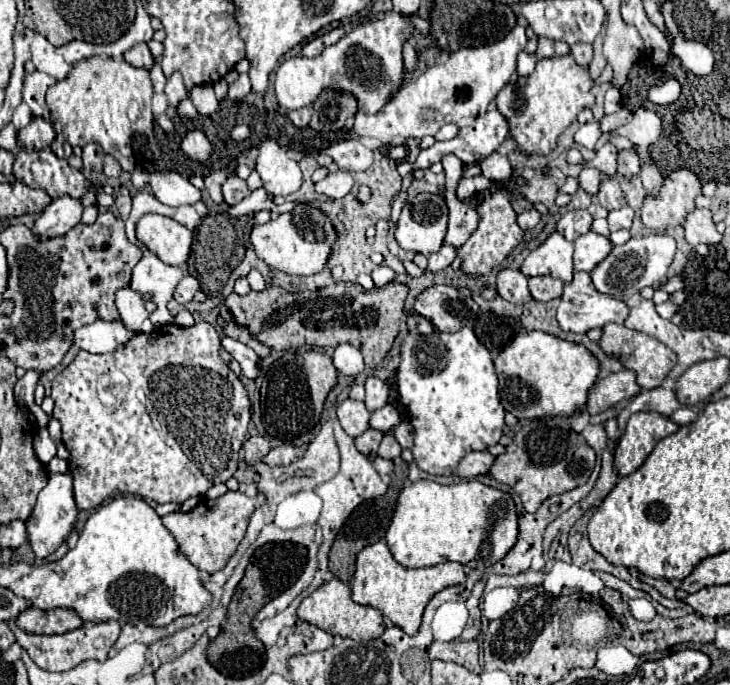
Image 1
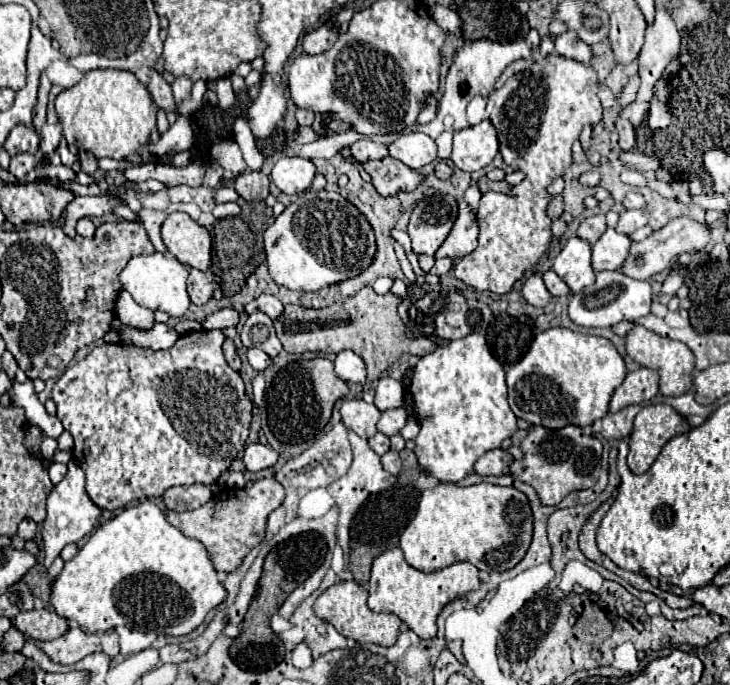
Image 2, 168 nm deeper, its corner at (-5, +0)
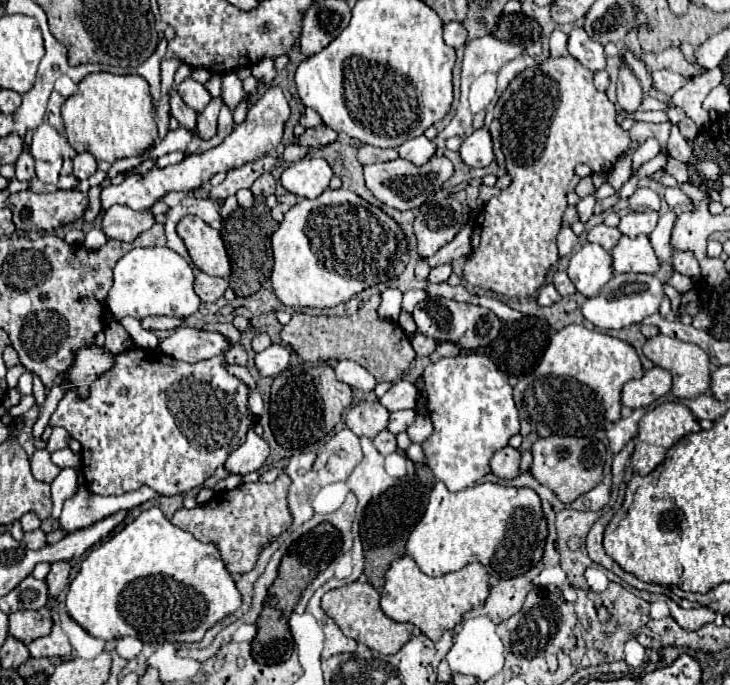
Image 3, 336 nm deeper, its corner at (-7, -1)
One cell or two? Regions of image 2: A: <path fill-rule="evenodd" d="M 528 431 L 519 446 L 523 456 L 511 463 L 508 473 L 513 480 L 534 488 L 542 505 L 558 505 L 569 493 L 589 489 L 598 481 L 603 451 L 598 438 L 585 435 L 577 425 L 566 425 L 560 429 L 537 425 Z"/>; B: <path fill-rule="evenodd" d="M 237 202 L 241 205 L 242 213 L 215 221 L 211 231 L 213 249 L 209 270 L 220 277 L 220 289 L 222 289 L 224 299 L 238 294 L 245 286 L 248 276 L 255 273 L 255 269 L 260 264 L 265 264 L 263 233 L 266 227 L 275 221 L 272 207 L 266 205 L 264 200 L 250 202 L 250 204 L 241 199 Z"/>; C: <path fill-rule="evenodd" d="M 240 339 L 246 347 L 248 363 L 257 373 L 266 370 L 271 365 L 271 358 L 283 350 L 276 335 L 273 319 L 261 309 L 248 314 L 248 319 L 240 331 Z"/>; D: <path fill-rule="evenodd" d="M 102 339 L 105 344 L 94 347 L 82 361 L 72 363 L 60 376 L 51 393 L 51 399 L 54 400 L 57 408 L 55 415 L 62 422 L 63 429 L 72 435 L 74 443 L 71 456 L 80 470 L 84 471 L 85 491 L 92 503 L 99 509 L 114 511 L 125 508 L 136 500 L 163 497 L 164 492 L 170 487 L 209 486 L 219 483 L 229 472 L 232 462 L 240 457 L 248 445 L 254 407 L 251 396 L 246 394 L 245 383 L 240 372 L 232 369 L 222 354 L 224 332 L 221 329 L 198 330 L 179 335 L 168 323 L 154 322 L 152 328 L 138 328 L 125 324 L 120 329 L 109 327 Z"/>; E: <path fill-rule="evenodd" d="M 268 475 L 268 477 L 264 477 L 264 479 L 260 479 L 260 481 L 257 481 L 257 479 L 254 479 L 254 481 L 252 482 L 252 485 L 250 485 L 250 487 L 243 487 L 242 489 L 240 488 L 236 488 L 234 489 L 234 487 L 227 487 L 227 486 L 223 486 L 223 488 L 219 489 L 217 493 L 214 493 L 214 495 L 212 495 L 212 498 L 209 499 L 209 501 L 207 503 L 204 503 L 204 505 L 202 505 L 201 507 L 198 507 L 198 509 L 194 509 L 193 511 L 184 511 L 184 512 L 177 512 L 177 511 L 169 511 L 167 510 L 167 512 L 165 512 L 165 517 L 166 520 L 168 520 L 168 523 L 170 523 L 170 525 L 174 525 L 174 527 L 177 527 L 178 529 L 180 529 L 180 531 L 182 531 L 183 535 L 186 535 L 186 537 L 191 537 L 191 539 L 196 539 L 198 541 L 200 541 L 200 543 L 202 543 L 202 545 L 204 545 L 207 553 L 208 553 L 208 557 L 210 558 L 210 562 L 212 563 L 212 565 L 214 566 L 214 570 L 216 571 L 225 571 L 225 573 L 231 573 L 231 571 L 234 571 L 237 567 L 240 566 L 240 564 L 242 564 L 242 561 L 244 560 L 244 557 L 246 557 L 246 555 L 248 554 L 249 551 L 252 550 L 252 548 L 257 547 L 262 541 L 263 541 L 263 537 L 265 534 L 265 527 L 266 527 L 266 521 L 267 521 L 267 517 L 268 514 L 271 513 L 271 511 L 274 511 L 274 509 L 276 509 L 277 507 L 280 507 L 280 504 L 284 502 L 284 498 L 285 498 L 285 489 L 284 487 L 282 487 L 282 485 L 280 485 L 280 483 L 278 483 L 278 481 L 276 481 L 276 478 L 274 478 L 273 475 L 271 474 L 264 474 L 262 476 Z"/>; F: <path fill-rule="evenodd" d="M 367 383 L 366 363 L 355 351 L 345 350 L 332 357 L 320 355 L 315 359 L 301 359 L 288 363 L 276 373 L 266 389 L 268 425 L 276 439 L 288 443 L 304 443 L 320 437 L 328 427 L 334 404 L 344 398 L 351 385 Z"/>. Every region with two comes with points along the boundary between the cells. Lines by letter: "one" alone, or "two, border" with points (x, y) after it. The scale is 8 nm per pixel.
A: one
B: one
C: two, border (246, 348), (255, 345), (271, 357)
D: two, border (179, 335), (171, 346), (162, 349), (132, 344), (105, 344)
E: one
F: two, border (333, 359), (333, 370), (350, 383)

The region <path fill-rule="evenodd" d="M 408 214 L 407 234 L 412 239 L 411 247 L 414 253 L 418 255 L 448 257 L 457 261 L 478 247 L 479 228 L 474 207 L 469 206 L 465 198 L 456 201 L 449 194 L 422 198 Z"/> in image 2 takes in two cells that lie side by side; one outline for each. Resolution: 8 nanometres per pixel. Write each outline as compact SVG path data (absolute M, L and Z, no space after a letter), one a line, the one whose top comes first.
M451 195L433 196L422 198L412 208L409 214L407 234L412 239L411 247L414 253L418 255L435 256L440 245L446 240L446 236L450 234L450 230L454 225L454 220L458 216L458 203Z
M463 198L458 203L458 216L446 240L438 248L435 258L448 257L453 261L466 257L478 247L479 228L474 207Z

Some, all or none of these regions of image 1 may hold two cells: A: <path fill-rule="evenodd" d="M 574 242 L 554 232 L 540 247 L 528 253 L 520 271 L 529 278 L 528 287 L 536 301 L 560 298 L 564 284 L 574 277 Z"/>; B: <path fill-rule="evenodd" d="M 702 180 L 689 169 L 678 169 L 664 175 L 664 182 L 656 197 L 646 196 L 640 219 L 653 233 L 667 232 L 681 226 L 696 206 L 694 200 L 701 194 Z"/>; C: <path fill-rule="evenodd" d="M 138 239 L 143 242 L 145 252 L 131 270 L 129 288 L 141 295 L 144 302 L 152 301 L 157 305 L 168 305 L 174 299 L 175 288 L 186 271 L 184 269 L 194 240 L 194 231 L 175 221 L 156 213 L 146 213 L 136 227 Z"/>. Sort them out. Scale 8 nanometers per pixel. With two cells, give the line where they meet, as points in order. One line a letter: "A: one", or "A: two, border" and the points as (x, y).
A: two, border (529, 278), (535, 275), (550, 275), (559, 278), (564, 283)
B: one
C: two, border (145, 251), (151, 251), (168, 264), (181, 265), (183, 267)

